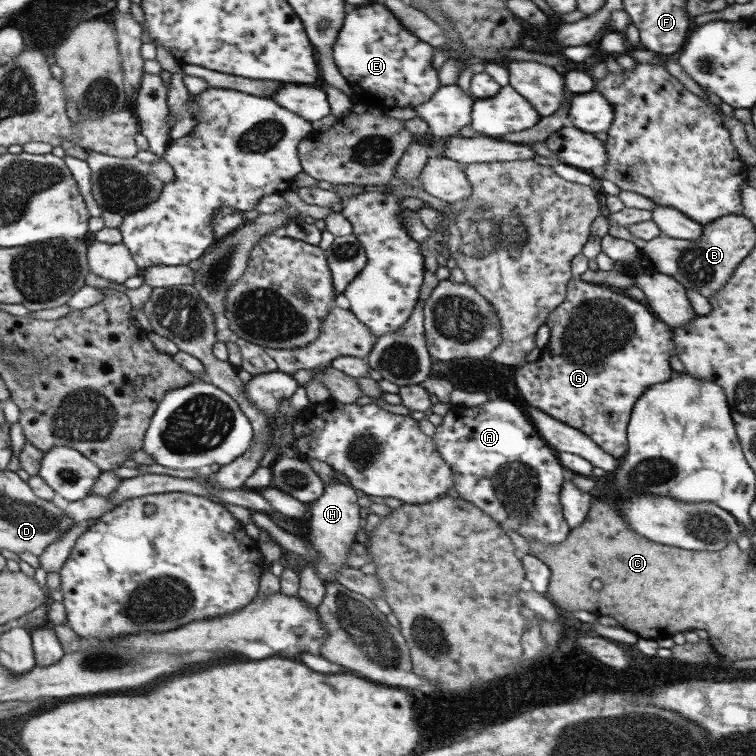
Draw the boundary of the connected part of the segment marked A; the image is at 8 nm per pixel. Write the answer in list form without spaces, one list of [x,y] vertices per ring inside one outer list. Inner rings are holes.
[[[487,400],[485,404],[481,404],[477,407],[458,407],[452,406],[451,409],[442,417],[442,422],[439,426],[435,427],[433,432],[432,444],[435,445],[439,456],[448,465],[448,468],[452,472],[452,486],[458,492],[458,495],[467,502],[475,505],[481,512],[484,512],[487,516],[490,516],[494,521],[497,521],[502,528],[508,528],[517,535],[523,537],[523,539],[538,540],[545,544],[557,544],[563,542],[568,536],[571,528],[565,522],[562,515],[562,506],[558,497],[562,482],[566,477],[566,471],[559,465],[557,461],[555,451],[546,444],[546,442],[535,431],[531,420],[522,414],[511,402],[507,400]]]

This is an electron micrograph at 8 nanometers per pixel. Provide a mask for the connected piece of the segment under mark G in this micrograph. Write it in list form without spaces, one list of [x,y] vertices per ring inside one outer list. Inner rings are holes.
[[[571,278],[566,282],[563,302],[546,316],[544,325],[550,330],[550,337],[549,340],[547,340],[547,344],[541,348],[540,355],[536,360],[515,368],[515,384],[517,384],[517,388],[519,388],[519,394],[525,398],[526,405],[537,408],[539,412],[551,416],[551,418],[557,420],[557,422],[561,422],[561,424],[565,424],[565,426],[577,430],[587,438],[590,438],[597,446],[600,446],[603,452],[619,460],[620,457],[627,452],[626,427],[634,402],[639,399],[639,396],[643,395],[643,391],[647,387],[663,382],[672,375],[673,370],[670,368],[668,360],[669,357],[672,354],[676,354],[676,352],[672,341],[671,327],[657,320],[643,302],[631,299],[624,291],[609,288],[608,286],[594,285],[581,281],[580,278]]]

